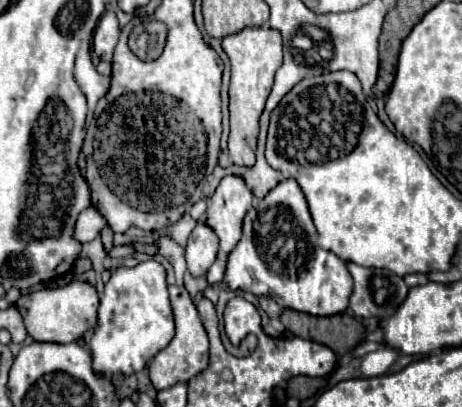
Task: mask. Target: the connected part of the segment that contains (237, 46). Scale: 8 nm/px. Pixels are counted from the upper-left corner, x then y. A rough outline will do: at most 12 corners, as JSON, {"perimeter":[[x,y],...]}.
{"perimeter":[[280,33],[222,39],[232,65],[234,165],[252,167],[258,119],[282,65]]}

